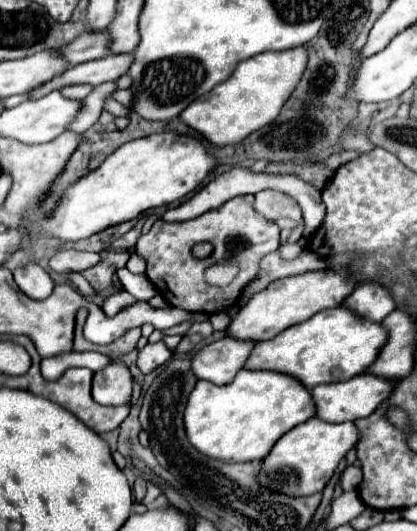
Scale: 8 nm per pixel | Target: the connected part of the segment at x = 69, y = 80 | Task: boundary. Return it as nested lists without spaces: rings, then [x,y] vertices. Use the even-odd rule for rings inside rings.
[[[130,53],[130,55],[108,55],[104,59],[80,63],[76,67],[72,67],[70,71],[66,71],[62,77],[56,77],[50,83],[34,89],[30,93],[30,97],[36,99],[36,97],[42,97],[50,91],[56,91],[56,89],[62,89],[62,87],[74,85],[74,83],[90,83],[96,87],[106,81],[116,81],[118,77],[128,73],[132,61],[134,61],[134,55]]]

